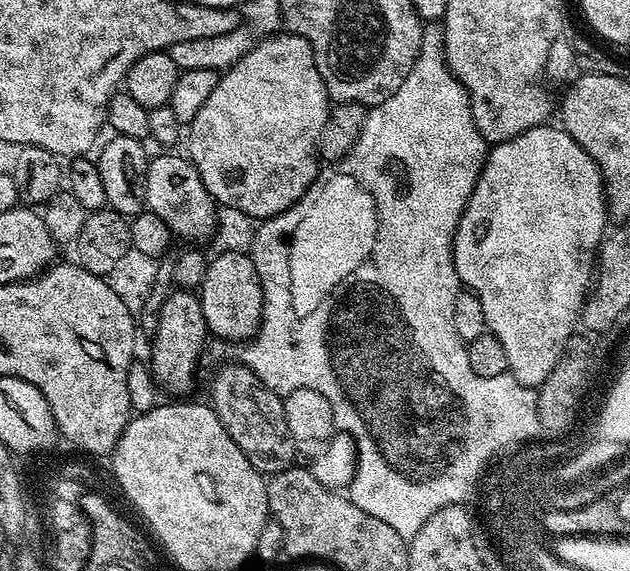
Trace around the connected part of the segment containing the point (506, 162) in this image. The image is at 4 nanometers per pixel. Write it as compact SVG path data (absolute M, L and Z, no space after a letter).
M548 122L542 123L537 128L526 130L526 134L518 134L518 138L510 138L506 142L489 147L488 159L484 161L484 168L474 186L474 194L470 194L470 202L458 222L458 230L452 243L454 270L461 285L467 291L475 292L482 302L482 310L486 310L488 331L495 334L506 350L508 372L520 385L526 387L539 387L542 382L546 382L550 370L558 366L566 342L577 331L584 302L594 280L594 265L598 260L600 245L604 242L606 229L610 224L608 199L604 196L604 179L594 158L590 158L590 154L586 154L586 150L582 150L582 146L578 146L578 142L574 142L574 138L570 138L570 134L565 132L563 127L551 128L550 125Z

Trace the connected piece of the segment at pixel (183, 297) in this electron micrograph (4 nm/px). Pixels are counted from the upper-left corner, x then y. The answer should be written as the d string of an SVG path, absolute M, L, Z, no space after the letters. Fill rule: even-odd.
M172 290L162 302L156 324L156 337L152 340L152 377L161 389L168 392L188 392L196 380L196 363L204 348L204 339L210 333L202 314L200 297L192 290Z

